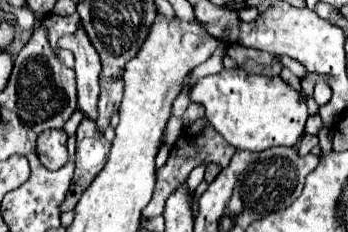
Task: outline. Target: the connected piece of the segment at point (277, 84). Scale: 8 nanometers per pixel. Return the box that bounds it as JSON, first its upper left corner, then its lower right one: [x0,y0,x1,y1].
[192,69,308,151]

